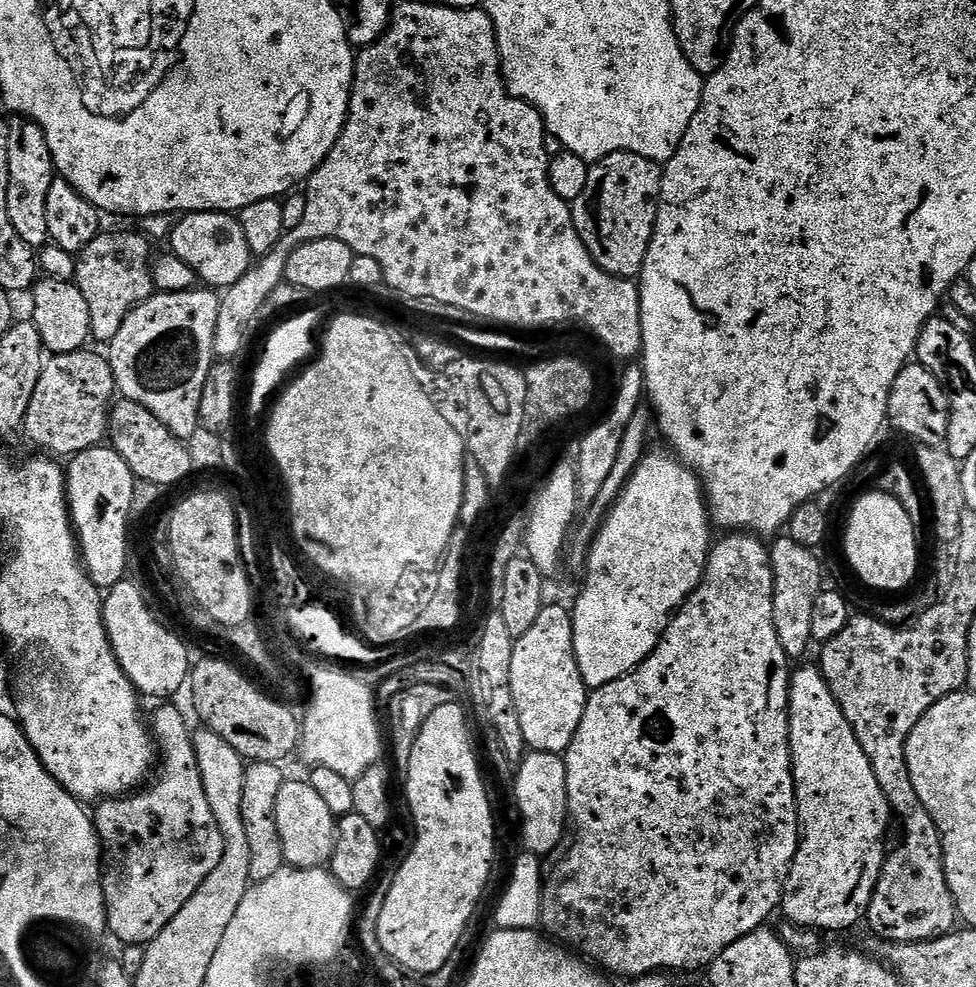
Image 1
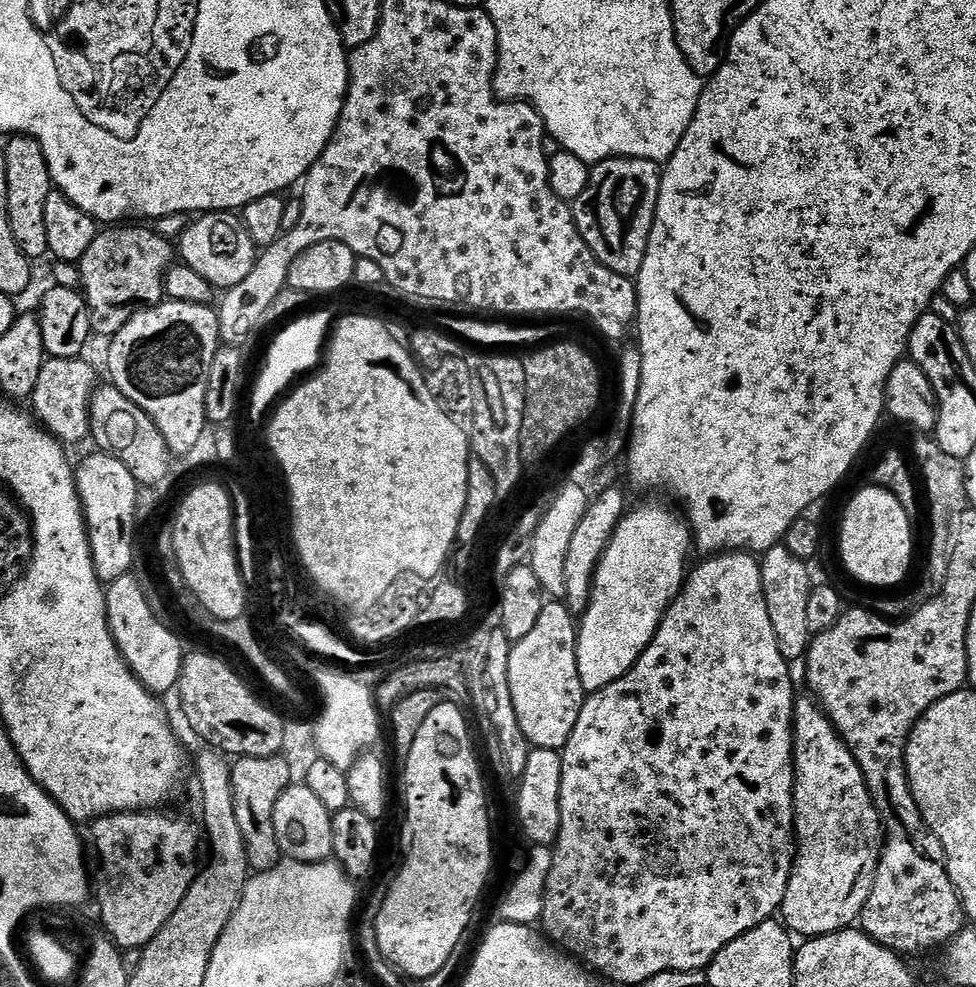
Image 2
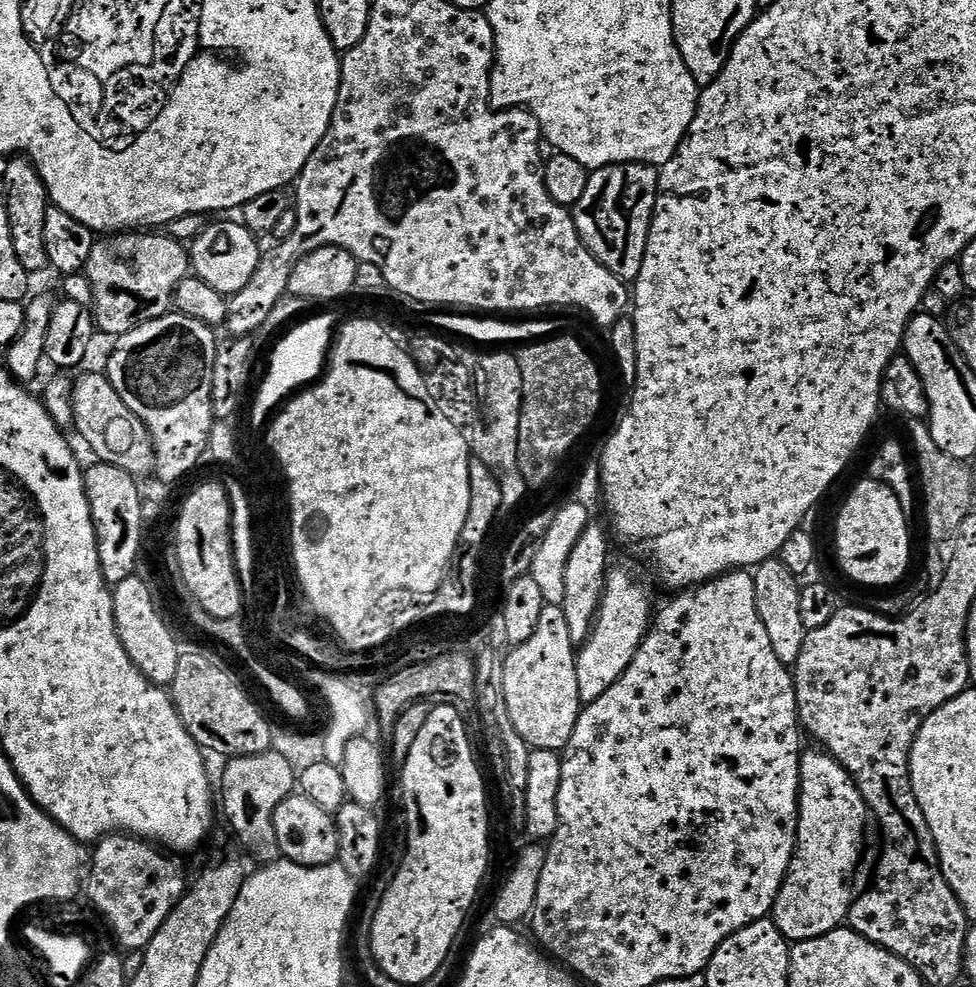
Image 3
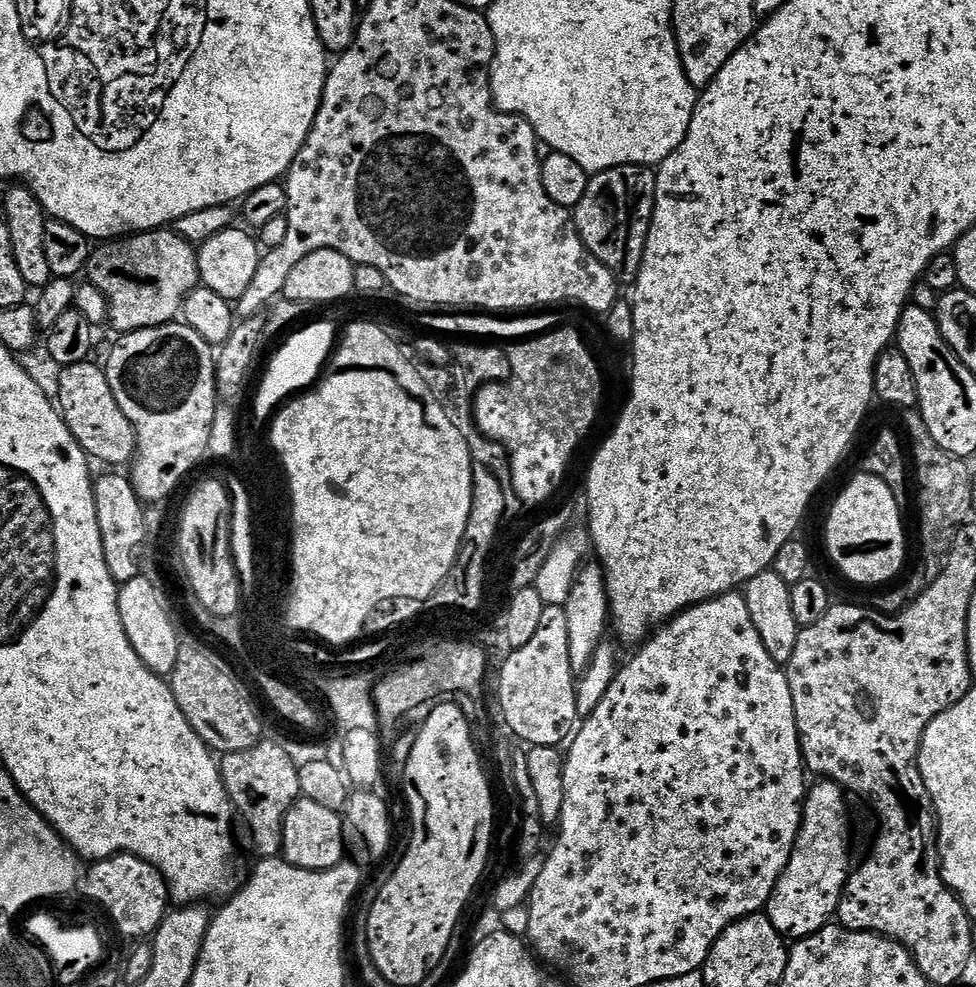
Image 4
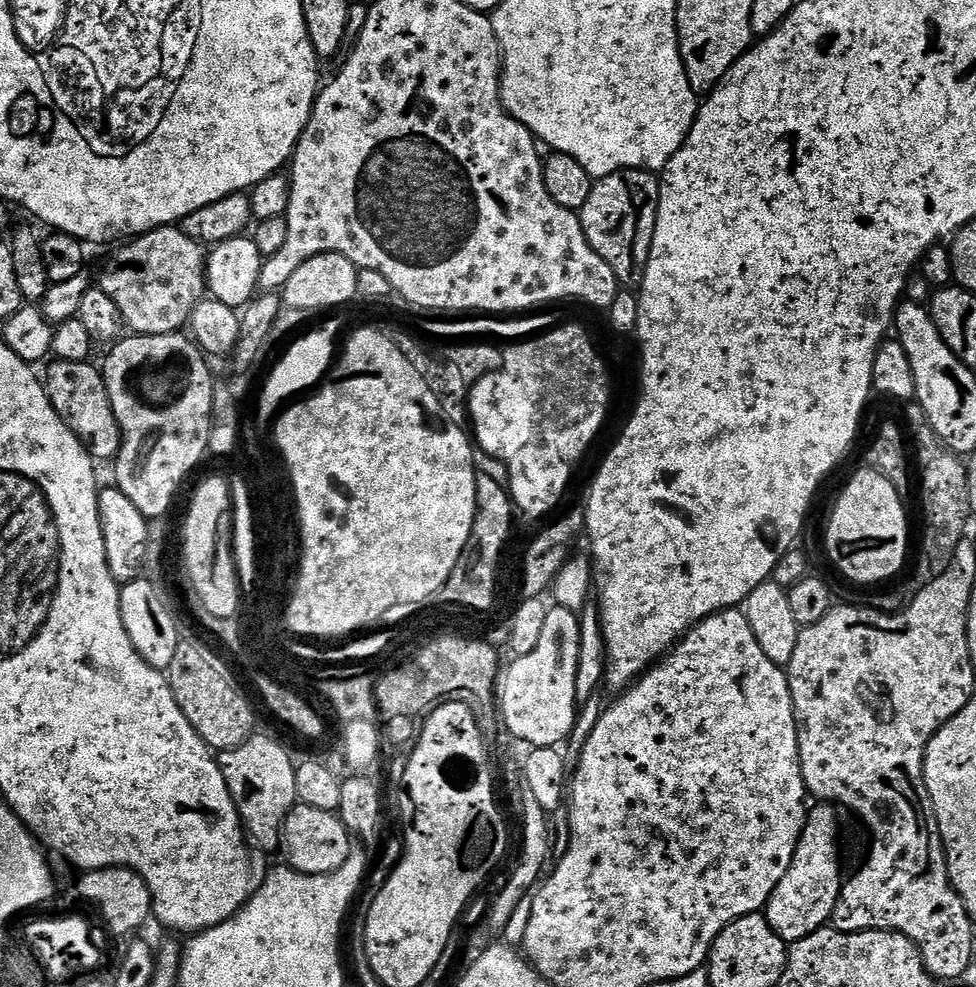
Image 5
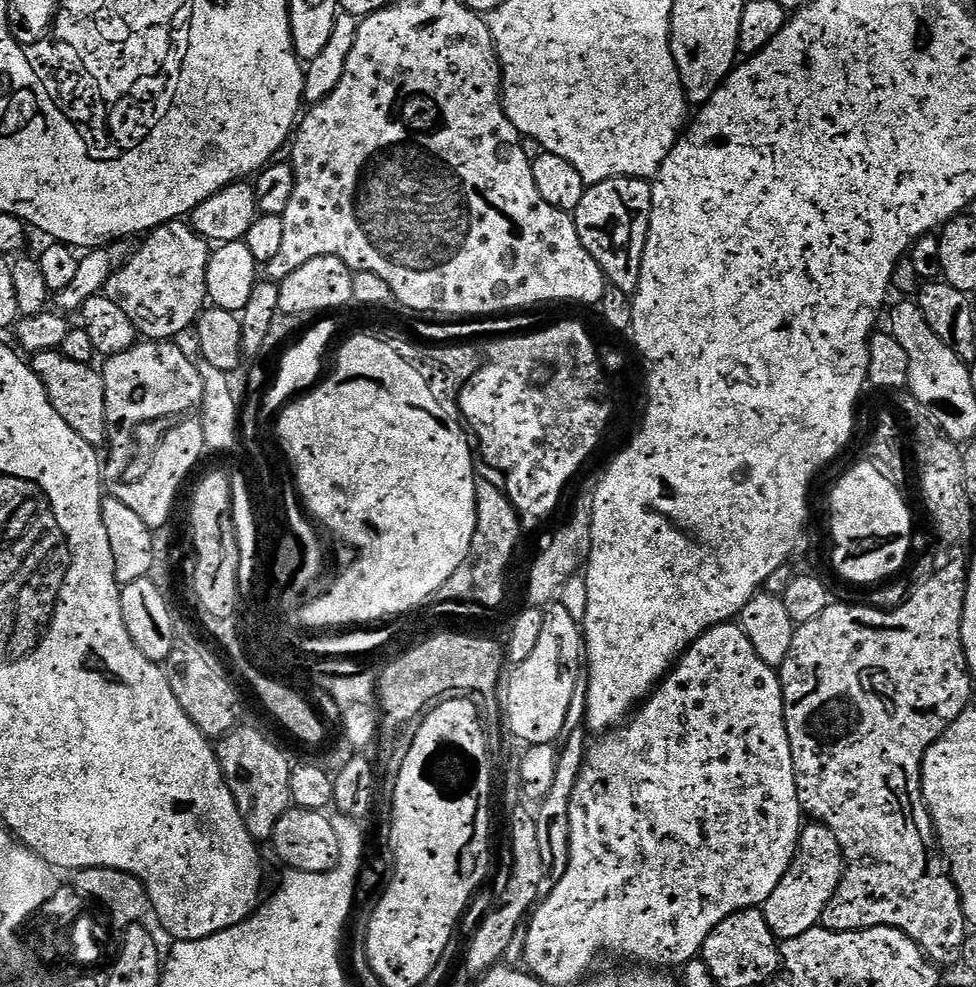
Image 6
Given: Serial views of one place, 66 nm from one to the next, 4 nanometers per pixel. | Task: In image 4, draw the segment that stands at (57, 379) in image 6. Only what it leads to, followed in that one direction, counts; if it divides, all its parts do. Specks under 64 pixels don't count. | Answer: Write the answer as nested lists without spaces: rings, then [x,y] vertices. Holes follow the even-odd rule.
[[[87,360],[65,365],[60,374],[58,408],[64,424],[79,446],[93,460],[120,466],[131,463],[136,453],[136,429],[118,406],[110,389],[107,371]]]

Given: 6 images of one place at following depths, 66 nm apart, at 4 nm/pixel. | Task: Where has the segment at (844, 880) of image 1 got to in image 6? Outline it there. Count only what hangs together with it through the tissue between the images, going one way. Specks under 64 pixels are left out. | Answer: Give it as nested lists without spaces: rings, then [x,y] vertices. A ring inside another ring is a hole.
[[[805,823],[800,833],[800,847],[792,859],[790,870],[786,870],[782,882],[774,886],[774,894],[770,894],[762,906],[766,922],[777,941],[798,938],[798,934],[806,934],[806,930],[823,921],[824,911],[838,890],[845,867],[846,857],[838,837],[825,824]]]

